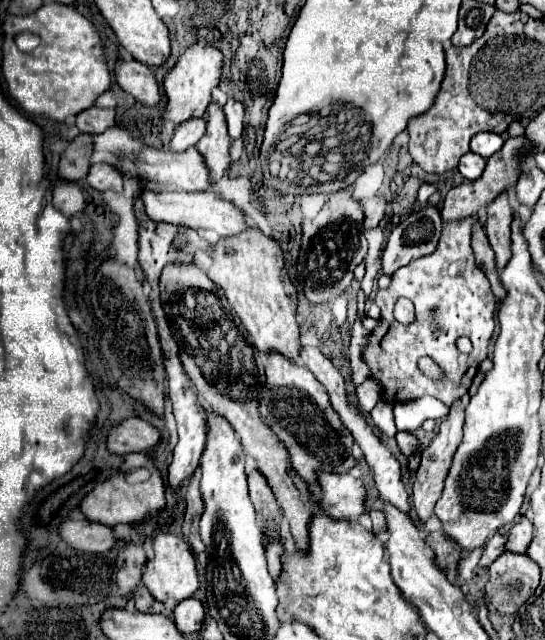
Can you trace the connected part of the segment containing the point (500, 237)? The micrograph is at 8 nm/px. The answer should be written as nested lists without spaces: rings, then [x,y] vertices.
[[[500,193],[488,207],[488,219],[484,231],[490,239],[490,245],[496,253],[496,267],[498,273],[506,267],[512,249],[510,249],[510,225],[514,221],[514,211],[510,207],[508,193]]]

